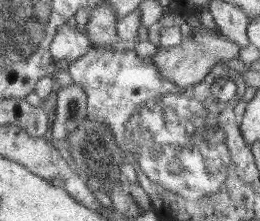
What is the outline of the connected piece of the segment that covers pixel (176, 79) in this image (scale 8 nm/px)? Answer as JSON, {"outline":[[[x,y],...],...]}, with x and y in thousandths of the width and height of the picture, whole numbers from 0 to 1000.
{"outline":[[[765,104],[738,109],[735,163],[696,176],[677,208],[600,213],[600,235],[585,271],[615,308],[623,344],[662,371],[673,394],[715,398],[738,394],[792,344],[792,330],[846,281],[881,281],[915,253],[915,208],[892,199],[892,181],[862,172],[846,136],[838,145],[812,127],[792,127]]]}

